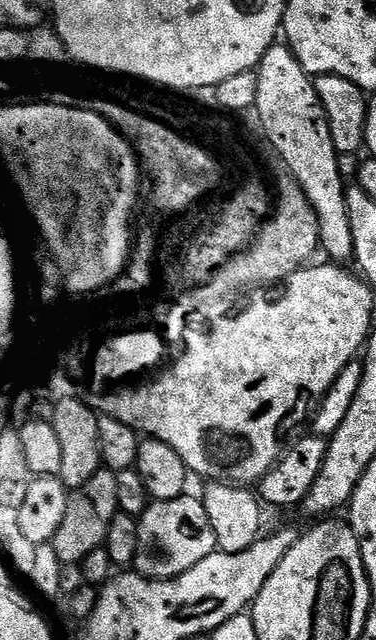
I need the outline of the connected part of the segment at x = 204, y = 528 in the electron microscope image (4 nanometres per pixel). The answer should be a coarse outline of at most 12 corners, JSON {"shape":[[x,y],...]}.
{"shape":[[193,494],[151,503],[133,567],[171,580],[219,551]]}

